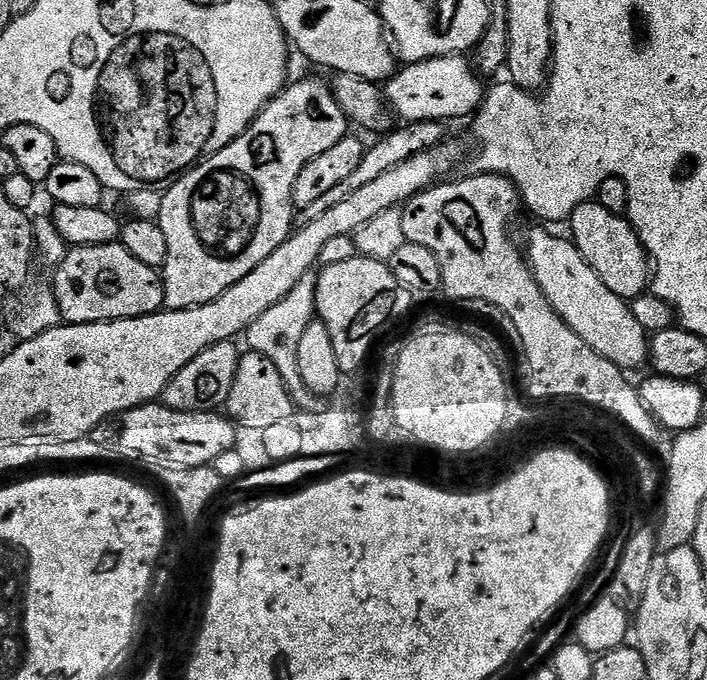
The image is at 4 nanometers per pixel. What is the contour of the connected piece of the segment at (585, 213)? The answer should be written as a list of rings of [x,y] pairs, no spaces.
[[[589,202],[578,206],[570,218],[572,233],[570,239],[586,258],[590,270],[606,282],[606,290],[618,294],[626,301],[637,300],[650,288],[650,261],[643,242],[638,238],[635,228],[624,216],[610,214],[599,202]]]

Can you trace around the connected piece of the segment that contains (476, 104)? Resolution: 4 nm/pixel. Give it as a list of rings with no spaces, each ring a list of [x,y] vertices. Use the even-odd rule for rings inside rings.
[[[467,55],[439,56],[417,64],[405,63],[383,85],[384,97],[393,113],[399,119],[401,116],[401,121],[410,124],[424,124],[427,120],[460,120],[463,116],[471,117],[484,102],[486,84],[480,79],[481,73]]]

